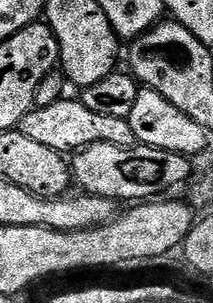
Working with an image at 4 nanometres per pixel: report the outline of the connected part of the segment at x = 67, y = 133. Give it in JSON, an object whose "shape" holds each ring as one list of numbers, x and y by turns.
{"shape":[[65,97,54,105,33,107,26,113,26,117,22,117,18,130,26,133,26,137,61,153,75,153,95,143,105,143,115,147,137,146,134,129,130,129,126,119,93,113,92,110,86,109,86,105,79,98]]}

